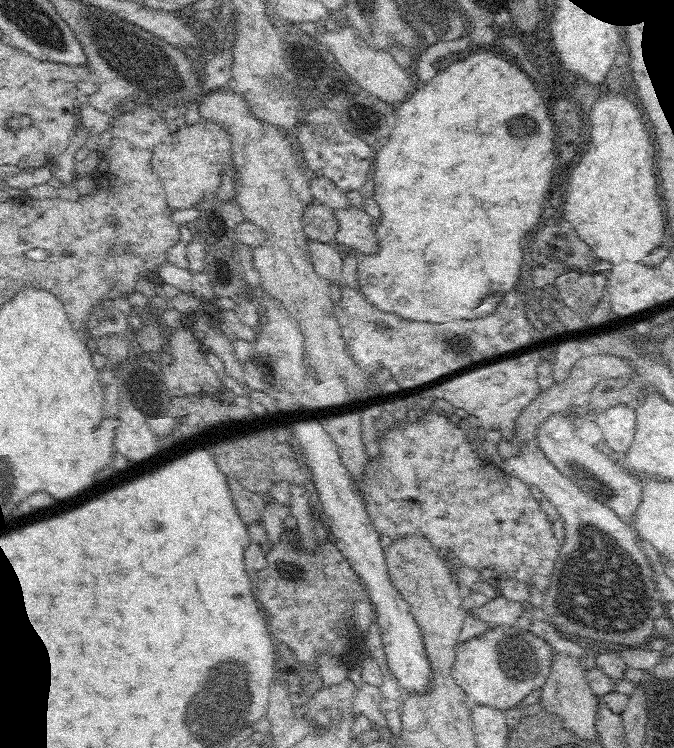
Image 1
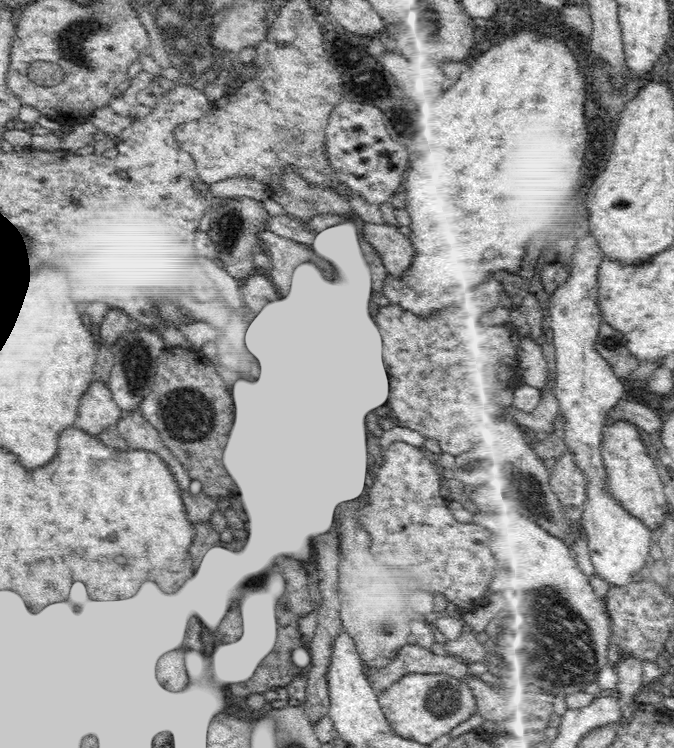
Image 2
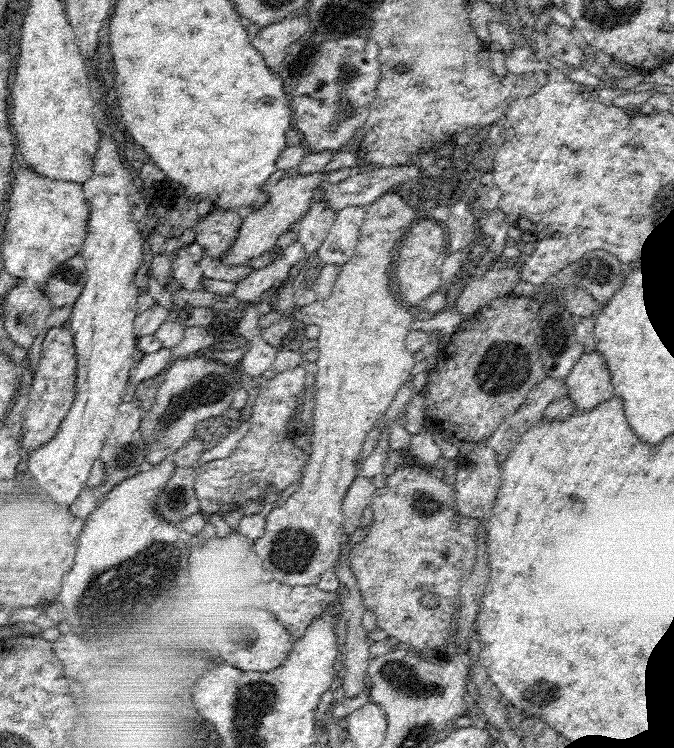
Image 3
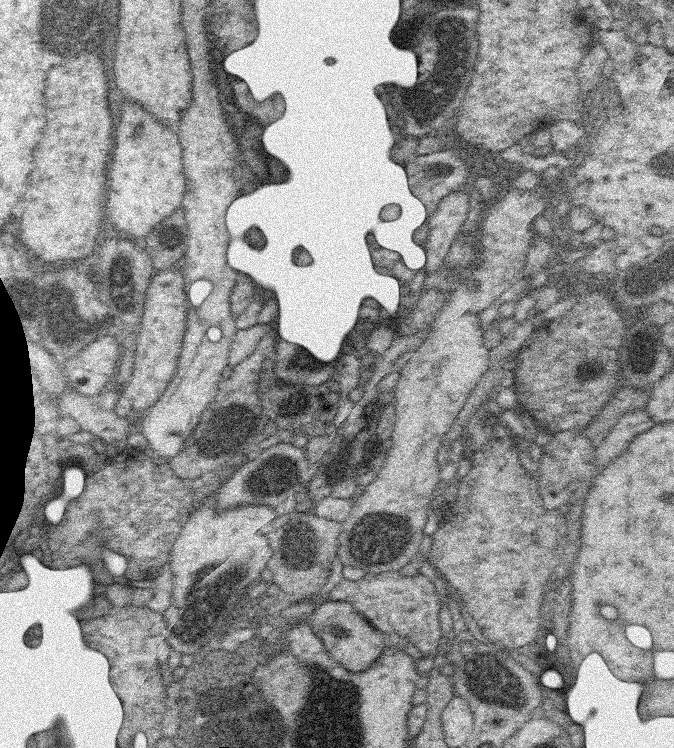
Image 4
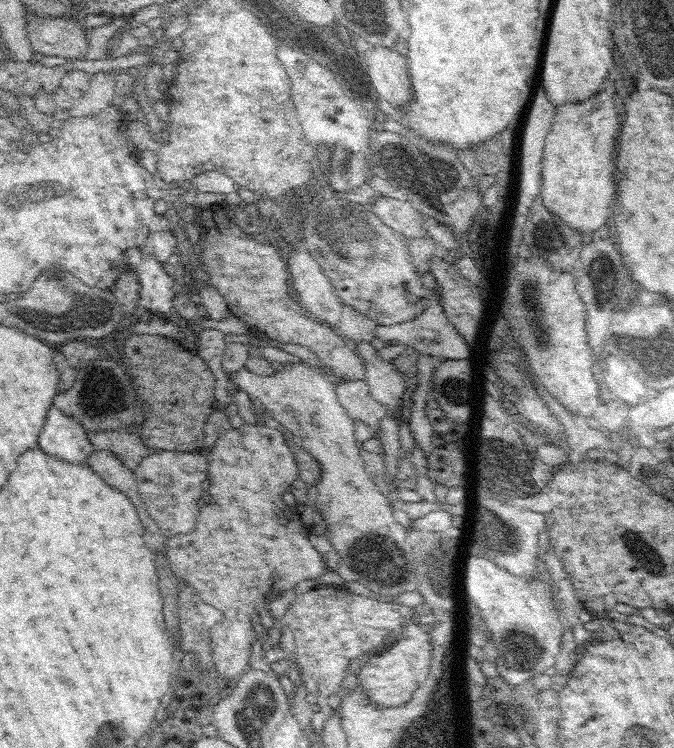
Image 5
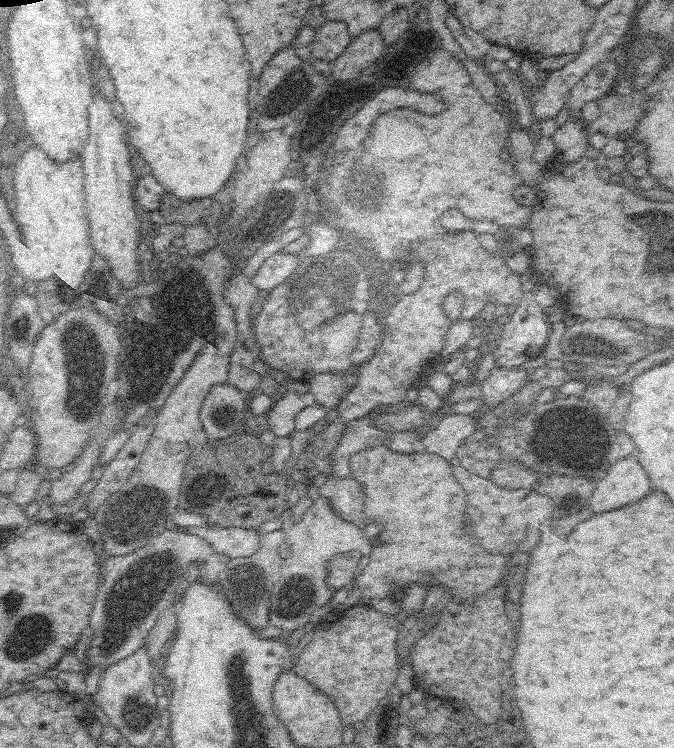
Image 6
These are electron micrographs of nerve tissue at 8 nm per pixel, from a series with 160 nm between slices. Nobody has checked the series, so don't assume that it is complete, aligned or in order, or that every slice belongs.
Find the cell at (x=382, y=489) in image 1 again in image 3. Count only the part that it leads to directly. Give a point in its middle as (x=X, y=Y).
(x=265, y=458)

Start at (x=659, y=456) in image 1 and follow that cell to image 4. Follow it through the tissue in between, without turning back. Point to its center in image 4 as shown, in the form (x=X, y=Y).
(x=165, y=311)

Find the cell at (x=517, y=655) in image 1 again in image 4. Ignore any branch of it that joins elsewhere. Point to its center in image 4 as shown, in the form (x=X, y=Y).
(x=349, y=638)

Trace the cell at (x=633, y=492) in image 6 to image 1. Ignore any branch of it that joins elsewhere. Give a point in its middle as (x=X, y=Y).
(x=134, y=441)

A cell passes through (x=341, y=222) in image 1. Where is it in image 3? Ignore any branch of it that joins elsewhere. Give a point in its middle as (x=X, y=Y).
(x=284, y=203)

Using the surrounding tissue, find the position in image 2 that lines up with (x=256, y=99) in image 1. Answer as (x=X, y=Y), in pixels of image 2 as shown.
(x=306, y=97)

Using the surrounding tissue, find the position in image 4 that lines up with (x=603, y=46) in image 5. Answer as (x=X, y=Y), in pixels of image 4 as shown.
(x=132, y=22)

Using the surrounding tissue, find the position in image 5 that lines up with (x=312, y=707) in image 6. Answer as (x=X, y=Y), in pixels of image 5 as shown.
(x=367, y=670)

